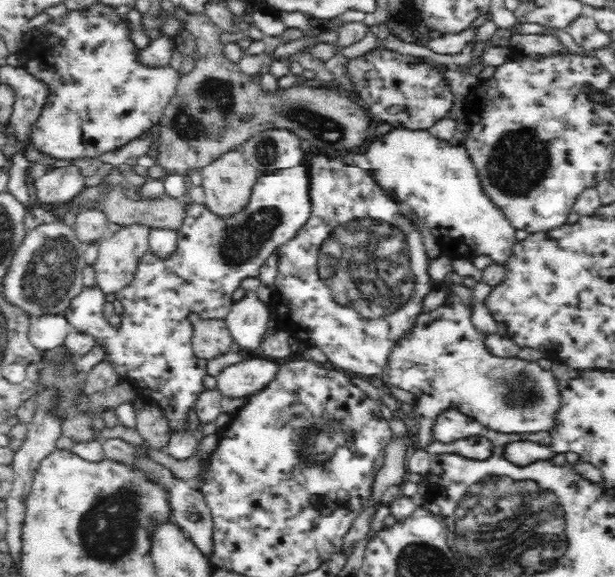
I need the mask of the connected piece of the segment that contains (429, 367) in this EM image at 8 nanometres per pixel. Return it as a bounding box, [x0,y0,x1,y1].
[380,296,561,458]

